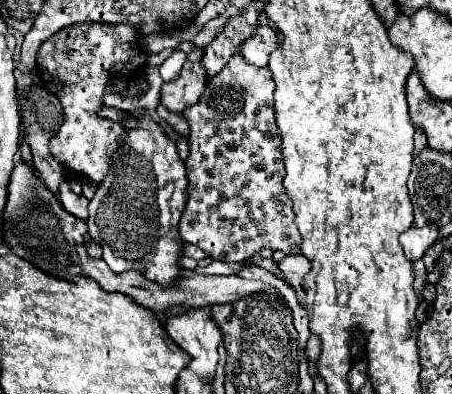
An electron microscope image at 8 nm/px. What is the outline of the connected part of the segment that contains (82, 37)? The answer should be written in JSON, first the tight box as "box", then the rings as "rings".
{"box":[37,23,147,183],"rings":[[[77,23],[57,31],[41,43],[37,67],[41,85],[63,103],[65,121],[51,141],[51,153],[69,169],[81,173],[93,183],[109,171],[109,157],[119,147],[119,137],[125,135],[121,123],[97,115],[103,109],[101,95],[111,93],[111,79],[137,75],[145,67],[147,55],[139,49],[139,35],[130,24]]]}

